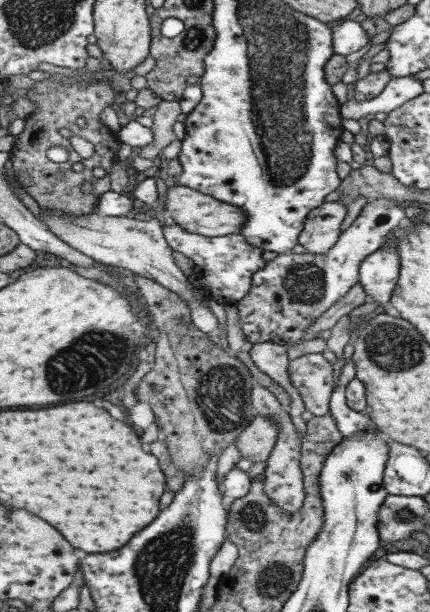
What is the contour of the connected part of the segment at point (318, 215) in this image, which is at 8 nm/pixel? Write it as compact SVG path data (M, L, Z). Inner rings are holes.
M338 201L323 202L319 207L309 211L303 222L303 227L298 235L298 243L302 245L305 251L310 254L324 254L337 241L339 225L345 217L344 203Z

